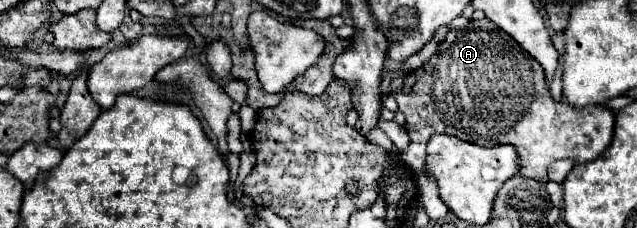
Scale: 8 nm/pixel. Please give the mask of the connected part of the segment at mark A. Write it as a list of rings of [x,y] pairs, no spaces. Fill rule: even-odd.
[[[487,18],[471,20],[465,28],[451,30],[445,42],[439,46],[437,54],[433,54],[423,68],[405,76],[405,90],[397,92],[395,100],[407,118],[411,140],[409,148],[401,152],[401,160],[405,160],[405,164],[415,172],[423,170],[427,140],[433,134],[451,134],[477,146],[515,146],[519,154],[519,174],[545,184],[547,166],[553,160],[569,158],[583,164],[599,158],[611,144],[615,124],[613,112],[605,106],[587,106],[577,110],[565,102],[555,104],[545,86],[539,62],[535,62],[511,36],[507,36]]]

